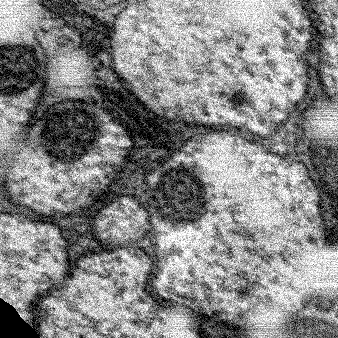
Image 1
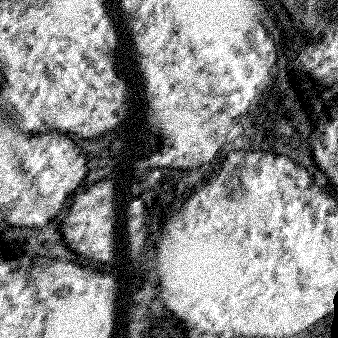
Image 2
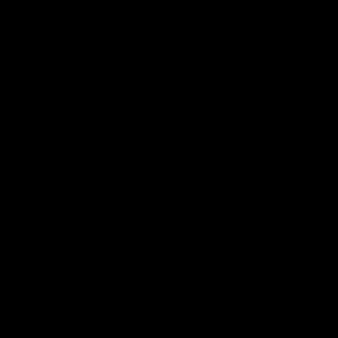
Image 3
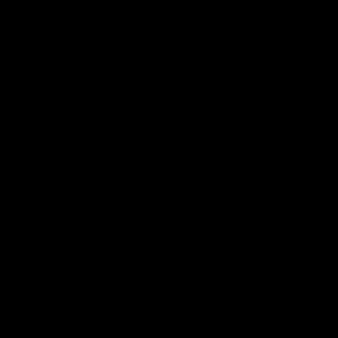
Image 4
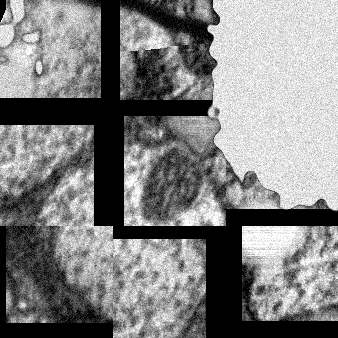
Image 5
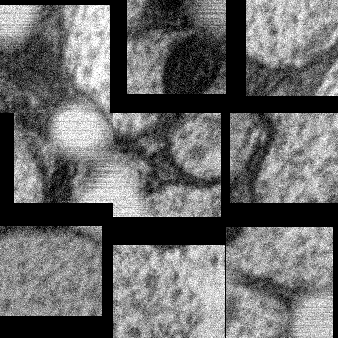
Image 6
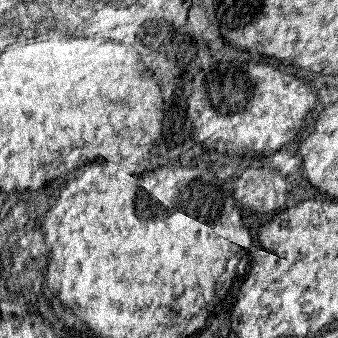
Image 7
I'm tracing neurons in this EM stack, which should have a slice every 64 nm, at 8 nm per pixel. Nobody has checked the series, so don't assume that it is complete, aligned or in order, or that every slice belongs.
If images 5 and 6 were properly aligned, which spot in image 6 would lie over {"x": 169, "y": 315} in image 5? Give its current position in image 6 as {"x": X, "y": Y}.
{"x": 205, "y": 334}

